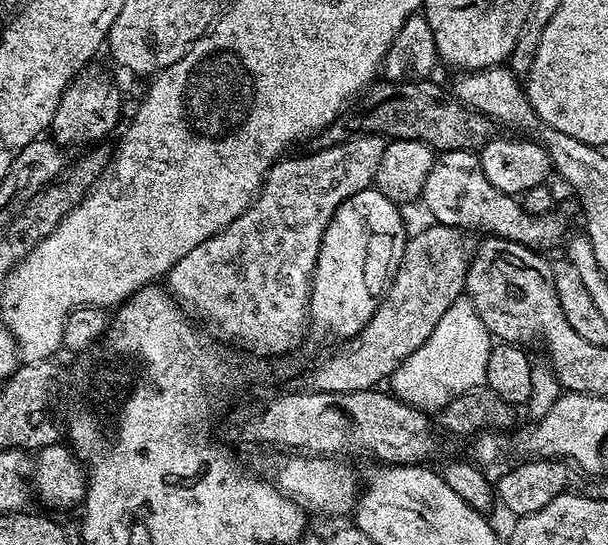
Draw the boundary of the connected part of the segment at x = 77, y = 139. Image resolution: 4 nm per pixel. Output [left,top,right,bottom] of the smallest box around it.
[48,71,122,147]

